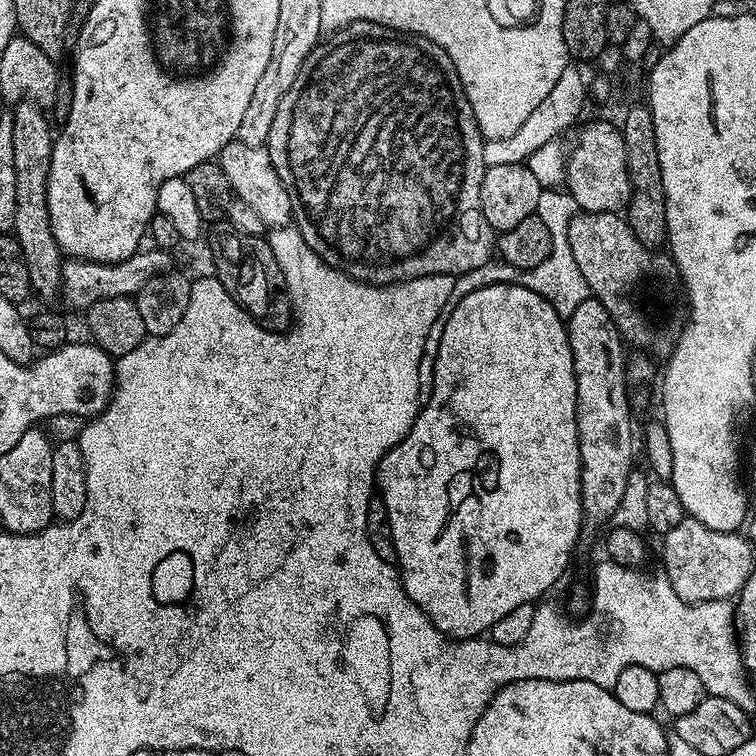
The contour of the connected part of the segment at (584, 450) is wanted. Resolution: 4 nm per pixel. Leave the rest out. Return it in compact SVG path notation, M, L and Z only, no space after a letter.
M589 298L574 312L572 316L567 317L566 327L568 330L568 341L570 342L570 350L574 358L574 374L576 375L576 425L578 426L578 434L580 435L580 485L582 486L582 506L584 514L589 525L600 524L611 521L614 510L618 510L618 502L622 502L622 494L626 494L626 482L628 475L634 471L632 464L632 411L633 405L630 403L628 394L628 383L626 382L626 370L628 369L628 360L624 356L624 348L626 349L626 341L617 330L615 322L610 318L610 314L606 310L606 306L602 306L602 302L598 302L595 298Z

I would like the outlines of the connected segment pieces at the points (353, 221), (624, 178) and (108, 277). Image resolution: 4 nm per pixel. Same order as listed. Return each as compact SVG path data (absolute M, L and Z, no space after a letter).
M355 20L321 39L314 50L310 50L306 62L302 62L302 70L298 70L298 78L294 78L290 90L282 94L282 102L278 102L278 111L274 114L266 147L282 186L290 194L292 220L306 246L310 246L310 250L314 250L314 254L318 254L332 268L366 284L401 284L404 280L417 280L423 276L455 278L463 272L478 270L478 266L493 259L494 230L490 222L486 222L486 214L482 214L480 197L486 167L482 158L484 141L484 135L480 133L474 118L474 110L458 78L458 70L454 70L454 62L450 62L450 54L446 54L442 46L430 42L424 36L397 32L378 22Z
M596 120L582 128L575 133L576 145L566 156L566 190L574 202L578 202L581 212L623 213L632 197L624 133L617 125L615 128L604 120Z
M141 250L117 264L99 264L75 258L65 259L62 265L62 282L60 283L62 300L65 300L72 308L87 310L106 298L135 297L148 280L155 280L157 276L167 273L173 267L173 265L171 266L172 260L168 257L171 255L167 251L151 251Z

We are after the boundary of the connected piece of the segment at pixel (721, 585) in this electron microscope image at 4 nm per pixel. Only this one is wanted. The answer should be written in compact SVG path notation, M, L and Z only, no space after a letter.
M686 518L678 522L674 530L663 533L662 540L664 540L663 575L667 576L674 594L678 594L678 598L687 600L690 604L705 604L711 600L731 601L742 590L742 586L754 570L753 545L740 532L710 530L710 526L702 526L702 522Z

